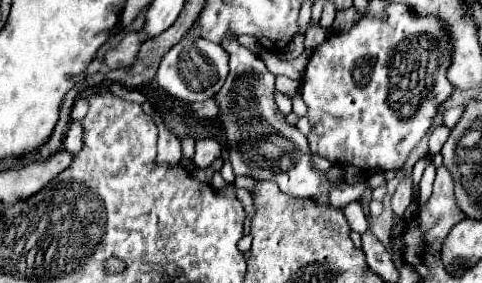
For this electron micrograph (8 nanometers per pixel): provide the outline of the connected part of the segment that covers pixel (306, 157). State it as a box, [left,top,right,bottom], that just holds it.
[216,35,366,209]

